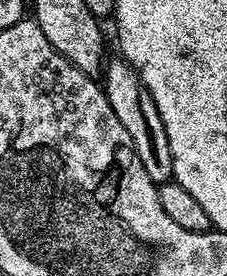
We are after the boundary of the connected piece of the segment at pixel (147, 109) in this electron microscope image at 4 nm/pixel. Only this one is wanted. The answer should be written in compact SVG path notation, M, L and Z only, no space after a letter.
M121 58L111 59L104 68L104 91L112 110L116 110L116 118L128 130L128 138L132 138L132 146L144 162L144 170L148 170L148 178L159 186L174 180L172 166L172 150L168 146L168 134L164 130L164 122L160 122L160 110L156 110L156 102L152 102L152 94L148 94L138 77L138 71Z

